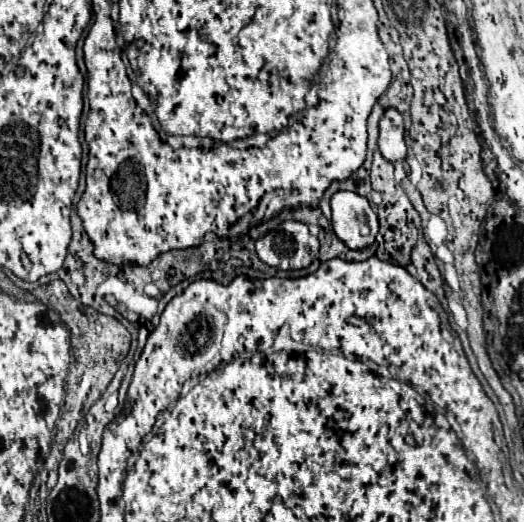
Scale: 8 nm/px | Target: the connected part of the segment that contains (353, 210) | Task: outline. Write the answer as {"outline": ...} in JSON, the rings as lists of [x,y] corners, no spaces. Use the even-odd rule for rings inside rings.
{"outline":[[[337,192],[331,198],[333,230],[349,250],[363,250],[375,242],[379,220],[367,198],[355,192]]]}

